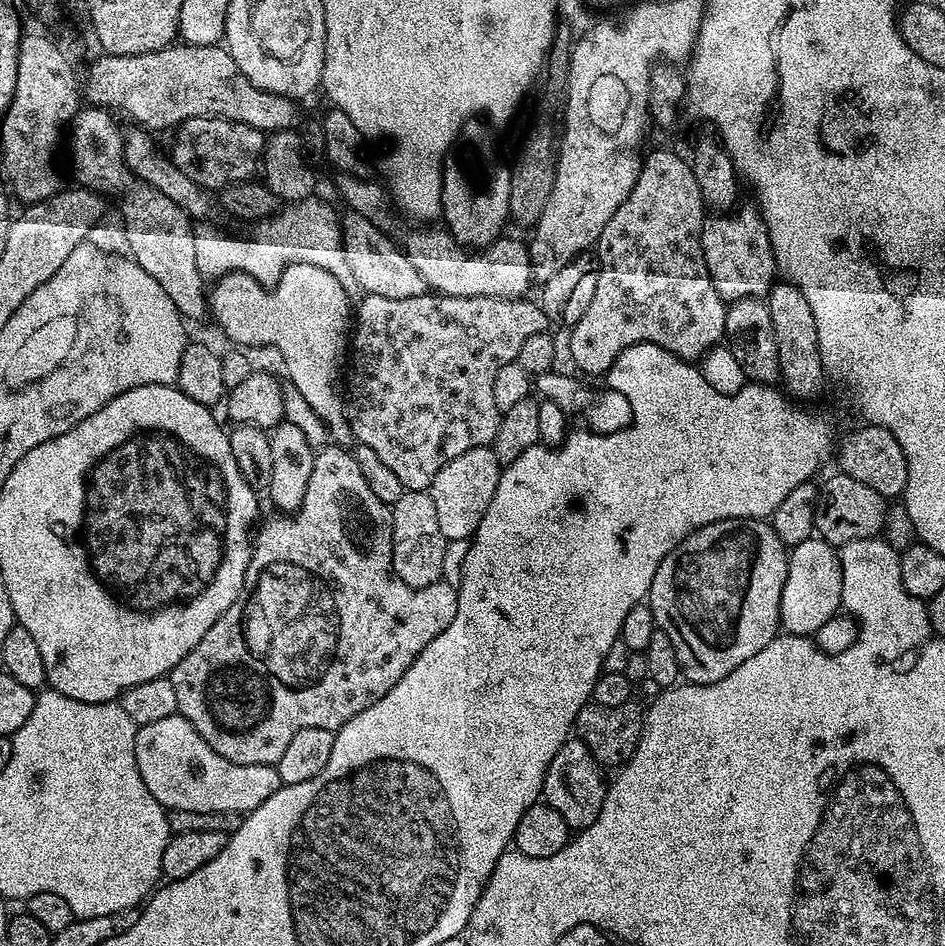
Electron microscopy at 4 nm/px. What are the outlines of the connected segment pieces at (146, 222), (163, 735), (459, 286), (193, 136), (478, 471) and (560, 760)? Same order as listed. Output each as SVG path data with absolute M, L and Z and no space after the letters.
M84 106L76 113L70 125L70 136L72 141L68 148L72 151L72 176L77 185L82 188L89 188L92 192L109 194L108 192L120 192L124 188L124 193L120 196L120 216L124 219L124 240L128 243L127 255L136 261L166 294L170 294L170 302L179 310L181 317L185 321L200 320L203 316L209 315L208 306L209 293L206 291L206 278L198 270L198 250L196 249L197 229L192 229L193 217L182 210L166 194L154 190L154 186L143 184L140 179L133 174L124 161L124 139L122 128L116 125L112 118L113 113L109 109L99 106Z
M179 714L170 718L162 718L159 722L141 724L137 727L136 737L134 738L134 762L138 762L138 774L142 774L142 782L146 782L146 790L150 790L150 794L154 794L154 798L158 798L158 802L165 810L198 810L199 812L238 812L247 814L253 812L258 806L262 806L262 802L266 802L266 798L270 798L270 794L274 794L282 786L276 767L270 764L239 764L238 762L230 762L230 758L222 758L222 754L218 754L218 750L214 750L214 746L210 746L206 742L206 738L202 738L202 734L198 734L198 730L194 730L194 726L190 726L188 719Z
M416 226L416 229L402 240L414 270L426 278L431 289L445 296L506 296L520 298L528 287L534 284L532 279L532 259L527 243L520 240L501 238L489 244L483 250L469 250L452 236L447 227Z
M199 116L178 125L174 135L176 141L172 144L170 159L199 188L222 190L227 184L253 179L261 167L266 136L254 126L223 120L220 116Z
M492 446L466 450L466 454L458 454L454 462L446 462L446 466L438 470L430 495L438 514L438 526L445 540L468 540L475 536L494 498L494 490L498 490L501 471L500 459L496 457L496 449Z
M570 738L554 754L544 775L542 796L547 807L553 808L568 824L569 829L583 830L596 821L600 807L606 803L606 787L600 777L601 765L590 754L590 750L579 738Z

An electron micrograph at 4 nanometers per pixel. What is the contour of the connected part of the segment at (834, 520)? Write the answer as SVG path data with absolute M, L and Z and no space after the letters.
M835 475L824 485L821 483L816 493L815 535L833 546L855 544L871 536L879 537L884 531L885 497L880 496L878 490L870 490L870 486L854 478Z

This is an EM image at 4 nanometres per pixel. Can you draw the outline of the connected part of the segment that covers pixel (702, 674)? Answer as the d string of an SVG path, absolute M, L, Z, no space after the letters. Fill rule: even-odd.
M764 518L719 520L710 526L702 526L698 530L694 530L677 548L665 552L663 558L660 560L658 570L654 574L654 582L650 586L646 600L656 619L657 629L664 632L666 638L670 638L670 642L674 646L676 657L680 663L680 670L685 681L694 684L713 684L714 682L718 682L722 678L726 678L726 674L738 670L738 666L742 666L746 662L746 658L754 658L760 655L760 652L770 641L777 639L778 633L781 631L780 603L782 602L782 586L786 586L788 553L789 549L780 541L771 523Z

